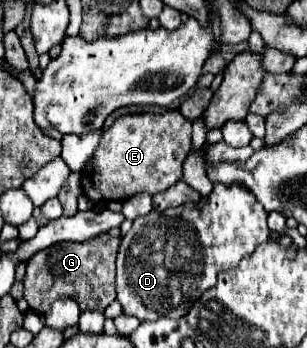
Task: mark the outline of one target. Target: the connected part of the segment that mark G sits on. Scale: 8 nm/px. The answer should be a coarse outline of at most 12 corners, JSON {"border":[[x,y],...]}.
{"border":[[120,236],[58,242],[26,262],[24,298],[38,314],[74,298],[116,300]]}

